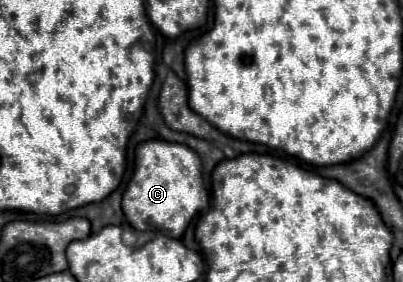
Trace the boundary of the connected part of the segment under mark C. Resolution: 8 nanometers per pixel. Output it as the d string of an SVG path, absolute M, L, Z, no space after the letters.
M166 140L138 144L134 174L122 196L124 218L134 230L158 228L172 238L182 238L190 220L208 206L210 198L202 182L200 158L192 148Z

